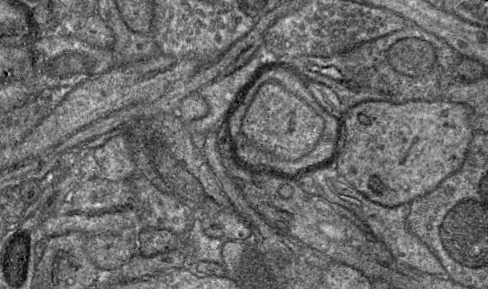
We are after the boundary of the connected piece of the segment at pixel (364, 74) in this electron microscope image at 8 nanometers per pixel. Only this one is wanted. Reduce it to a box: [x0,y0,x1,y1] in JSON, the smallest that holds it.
[287,23,461,118]

